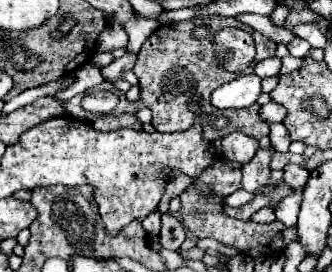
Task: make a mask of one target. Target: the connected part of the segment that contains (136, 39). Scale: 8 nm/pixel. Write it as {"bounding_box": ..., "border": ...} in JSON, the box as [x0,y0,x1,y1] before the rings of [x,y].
{"bounding_box":[124,17,158,53],"border":[[[138,17],[138,21],[134,21],[134,23],[126,23],[124,29],[126,29],[128,37],[130,37],[130,41],[126,45],[126,51],[128,53],[138,53],[142,43],[154,33],[156,27],[158,25],[152,19],[144,19],[144,17]]]}

